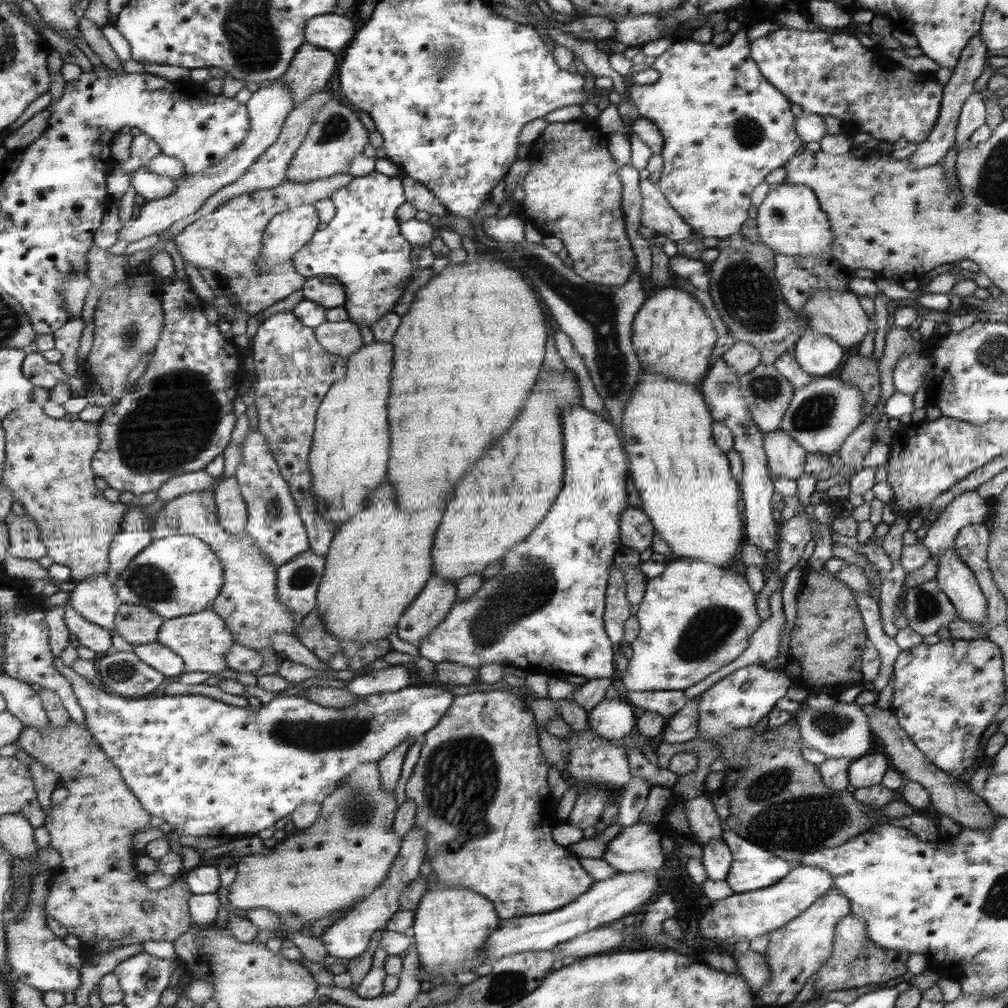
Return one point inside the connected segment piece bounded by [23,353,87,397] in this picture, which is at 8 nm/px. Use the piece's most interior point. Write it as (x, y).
(36, 368)

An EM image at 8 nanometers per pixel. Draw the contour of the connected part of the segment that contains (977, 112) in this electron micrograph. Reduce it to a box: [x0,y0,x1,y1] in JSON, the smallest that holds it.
[954,93,986,148]

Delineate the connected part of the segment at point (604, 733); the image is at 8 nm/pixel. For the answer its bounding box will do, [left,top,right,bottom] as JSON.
[586,699,635,742]

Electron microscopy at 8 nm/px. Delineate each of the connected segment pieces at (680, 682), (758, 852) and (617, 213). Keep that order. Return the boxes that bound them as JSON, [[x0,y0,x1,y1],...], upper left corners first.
[[618,558,759,691],[710,791,792,894],[516,119,633,288]]

